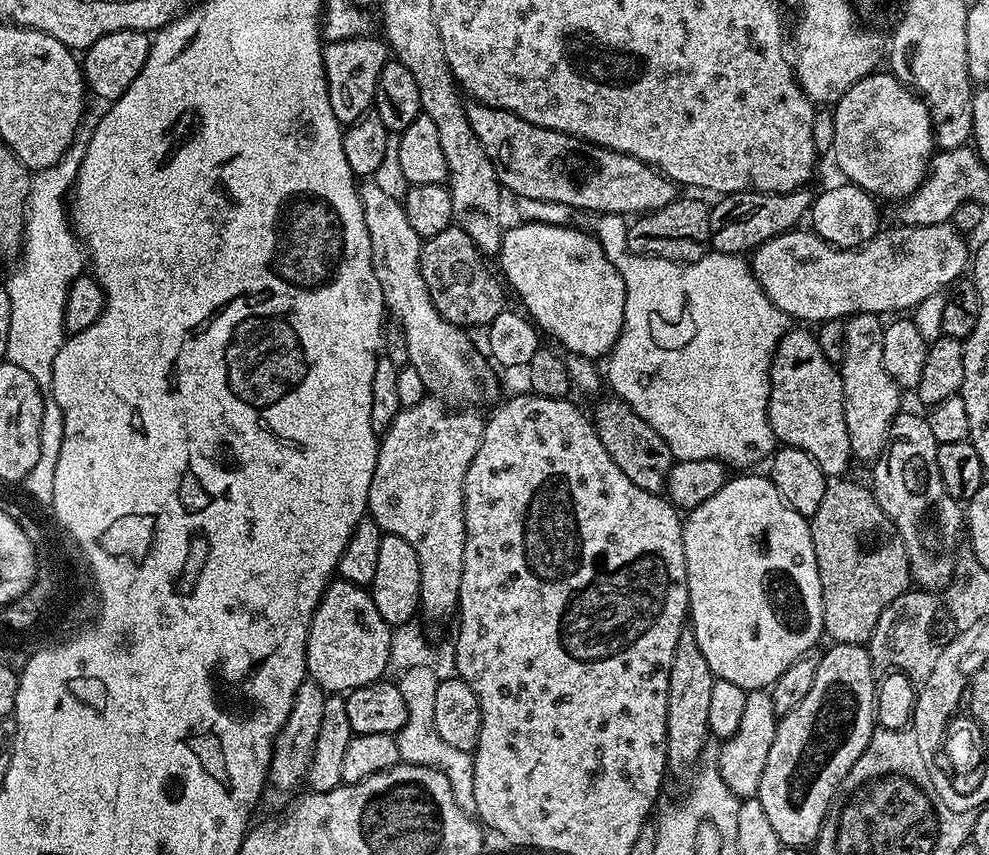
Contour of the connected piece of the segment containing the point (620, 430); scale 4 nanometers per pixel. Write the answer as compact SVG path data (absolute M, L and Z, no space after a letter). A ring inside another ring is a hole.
M609 395L609 400L604 400L596 408L594 423L598 438L602 438L602 446L606 446L606 454L618 462L618 470L634 482L634 486L642 486L647 492L663 493L667 486L667 478L674 463L670 446L656 433L630 406L619 396Z

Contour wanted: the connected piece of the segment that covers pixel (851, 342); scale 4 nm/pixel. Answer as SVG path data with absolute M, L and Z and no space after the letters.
M857 312L855 316L847 317L844 325L844 359L838 367L844 387L846 430L850 434L852 454L857 461L872 462L883 453L892 431L892 422L901 411L902 389L892 381L890 374L886 374L886 366L882 362L883 337L884 324L879 315Z

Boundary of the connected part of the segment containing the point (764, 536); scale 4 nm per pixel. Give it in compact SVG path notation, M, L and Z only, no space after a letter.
M740 474L737 480L728 478L725 484L712 498L707 498L697 508L687 513L686 519L683 521L684 525L684 553L686 554L686 574L688 575L688 607L690 609L690 627L694 638L698 642L698 650L702 650L702 655L706 658L706 663L709 664L713 676L717 680L725 680L726 682L734 682L734 686L742 686L745 690L768 690L771 689L772 684L778 679L782 678L782 674L794 662L798 662L798 658L809 655L813 651L812 648L819 642L820 636L825 635L824 631L824 611L822 610L822 582L818 578L818 562L814 558L814 542L812 541L812 525L802 515L794 511L787 502L778 494L778 490L772 484L771 479L767 475L748 476L752 474Z

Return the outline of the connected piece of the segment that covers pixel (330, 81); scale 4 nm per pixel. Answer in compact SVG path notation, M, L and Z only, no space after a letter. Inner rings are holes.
M369 34L353 40L334 40L323 45L330 110L334 110L334 118L338 118L341 126L354 124L369 115L376 103L378 74L382 74L382 66L390 58L390 49L383 39L375 40L374 37Z

